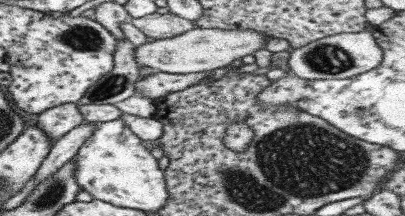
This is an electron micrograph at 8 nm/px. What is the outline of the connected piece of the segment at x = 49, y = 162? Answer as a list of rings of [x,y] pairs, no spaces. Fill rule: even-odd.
[[[84,121],[70,129],[65,135],[56,139],[43,161],[39,164],[37,171],[32,175],[35,183],[39,183],[44,179],[49,179],[66,161],[72,159],[77,153],[80,145],[91,135],[94,128],[94,122]]]

